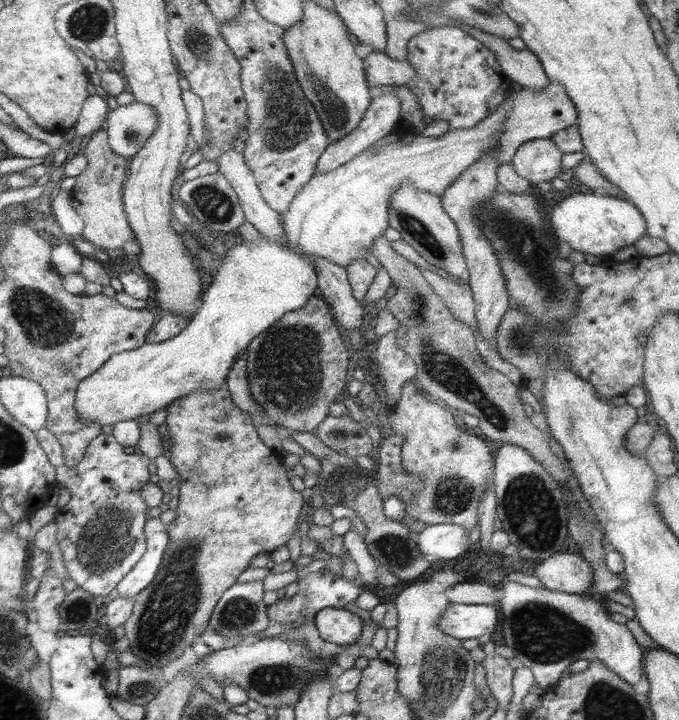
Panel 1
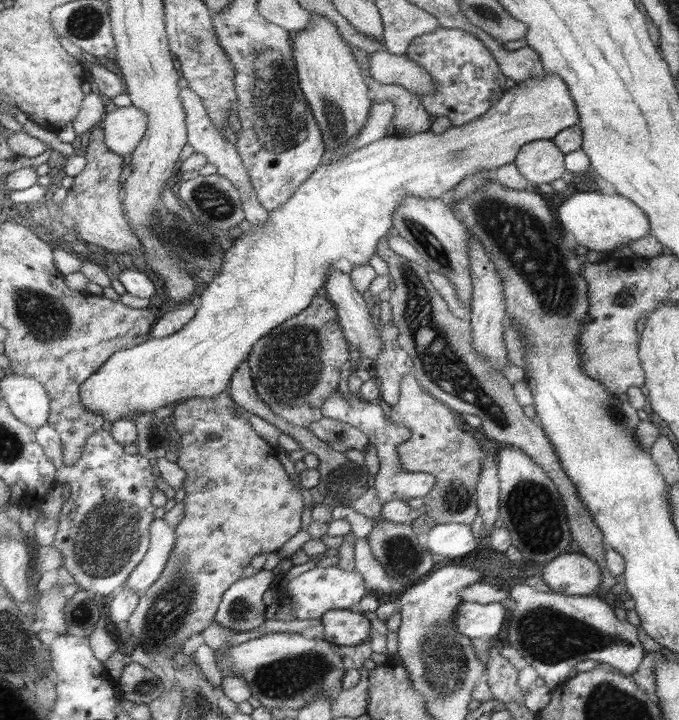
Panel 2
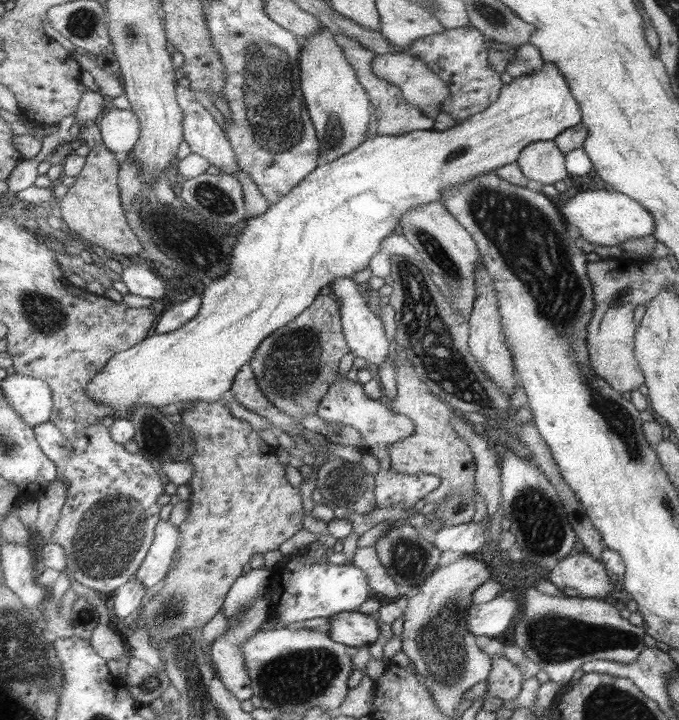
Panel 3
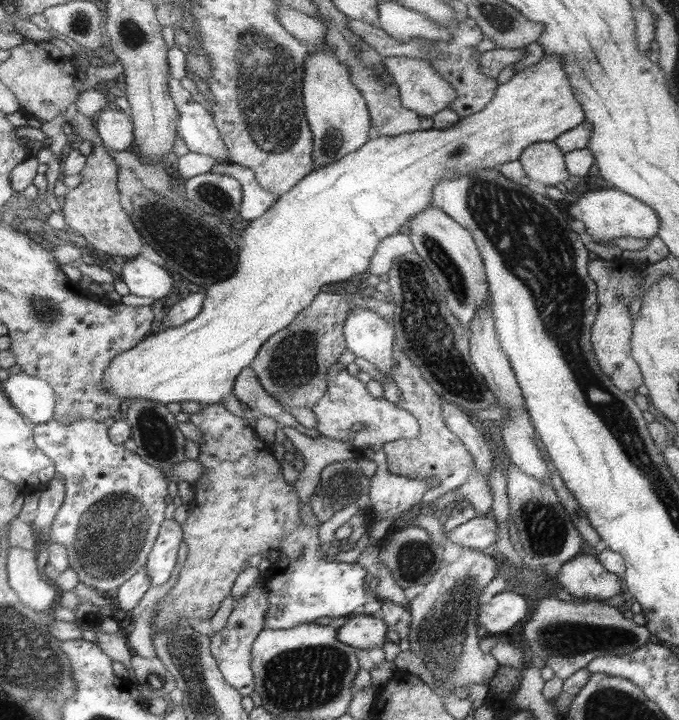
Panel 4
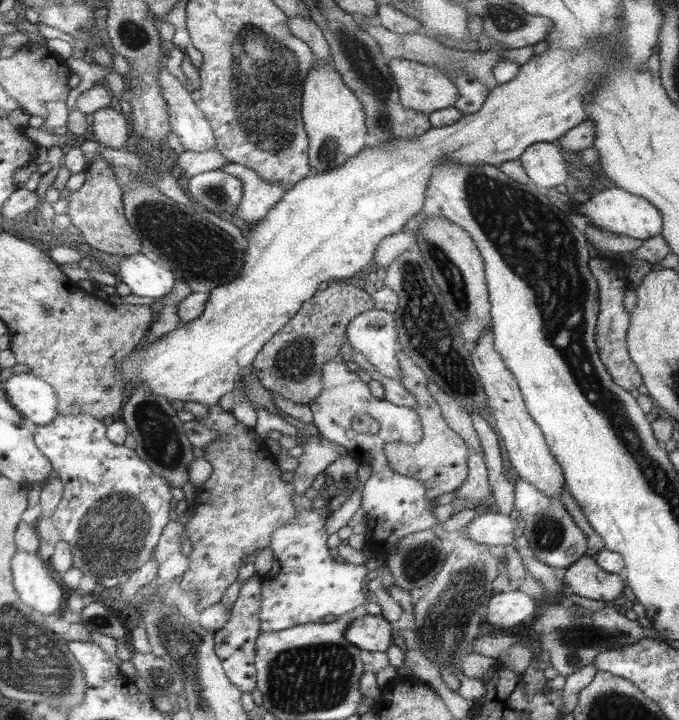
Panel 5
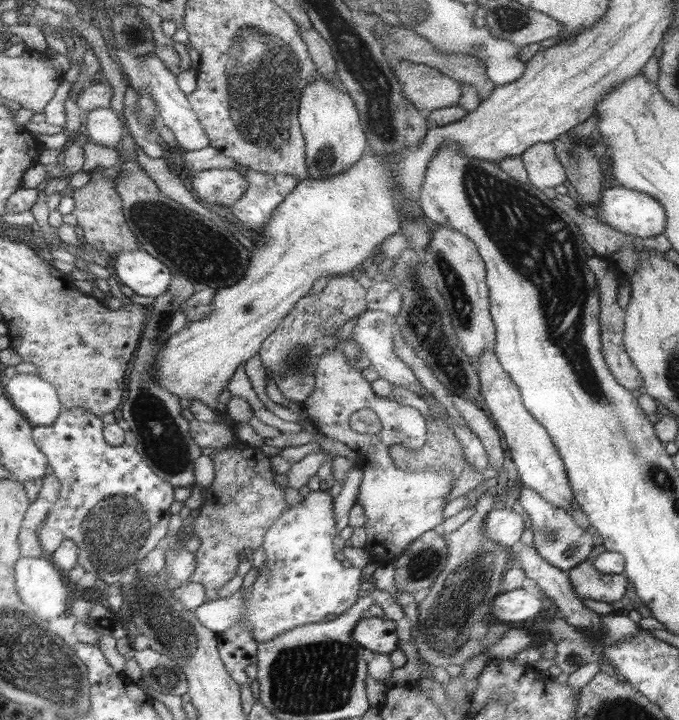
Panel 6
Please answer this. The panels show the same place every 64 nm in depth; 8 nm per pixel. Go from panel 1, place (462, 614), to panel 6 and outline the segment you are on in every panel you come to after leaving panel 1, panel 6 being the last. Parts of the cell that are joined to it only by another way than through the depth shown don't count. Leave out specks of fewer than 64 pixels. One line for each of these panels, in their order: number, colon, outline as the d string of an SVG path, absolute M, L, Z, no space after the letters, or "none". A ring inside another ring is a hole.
2: M495 600L493 604L465 602L459 608L459 618L455 618L453 622L471 640L479 640L479 638L491 640L503 630L505 616L509 616L507 602L495 602Z
3: M497 596L493 598L493 602L475 604L471 608L469 628L475 634L475 638L487 636L493 640L495 636L505 632L505 628L513 622L519 610L521 610L521 604L515 598Z
4: M501 592L493 598L491 604L483 604L479 614L479 626L481 632L487 636L495 636L497 632L505 632L517 622L525 620L529 616L529 604L525 602L525 596L515 592Z
5: M515 590L515 592L503 592L497 594L491 602L489 602L489 610L487 610L487 618L485 622L489 622L485 628L511 628L519 622L525 622L527 618L533 620L533 612L535 612L535 598L525 596L523 592Z
6: M523 588L505 592L495 600L491 618L497 622L505 622L505 624L533 620L535 614L547 612L547 606L543 604L543 600L545 600L545 596L527 594Z

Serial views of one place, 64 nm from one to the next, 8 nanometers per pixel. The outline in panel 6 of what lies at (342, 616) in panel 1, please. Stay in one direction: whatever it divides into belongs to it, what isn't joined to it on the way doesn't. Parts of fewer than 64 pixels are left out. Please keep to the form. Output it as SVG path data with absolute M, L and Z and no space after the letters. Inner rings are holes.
M365 618L355 628L355 642L373 654L391 656L399 650L399 626L387 618Z

